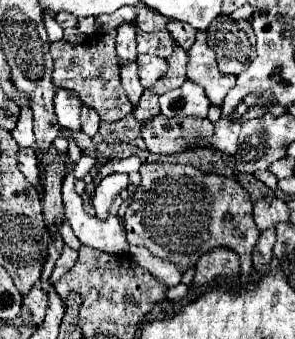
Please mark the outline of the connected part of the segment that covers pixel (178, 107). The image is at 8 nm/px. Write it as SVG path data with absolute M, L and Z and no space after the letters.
M184 81L182 87L160 95L160 111L164 117L206 117L210 101L200 85Z

